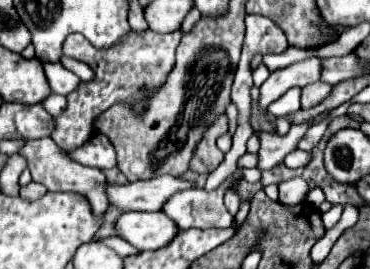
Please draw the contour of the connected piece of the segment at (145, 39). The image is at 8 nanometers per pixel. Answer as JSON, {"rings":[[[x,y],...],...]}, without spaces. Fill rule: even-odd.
{"rings":[[[147,30],[143,32],[143,36],[135,36],[135,32],[131,32],[131,36],[127,36],[123,44],[111,48],[111,52],[95,52],[95,48],[91,48],[85,36],[67,36],[63,44],[63,54],[87,62],[95,70],[95,80],[81,82],[79,90],[67,96],[67,110],[55,118],[57,130],[55,134],[51,134],[51,138],[59,144],[59,148],[67,152],[81,148],[95,134],[97,118],[115,102],[127,102],[137,112],[145,110],[145,94],[147,90],[159,86],[159,82],[163,82],[163,76],[167,76],[167,72],[171,70],[171,64],[175,64],[175,48],[181,36],[183,34],[179,30],[169,34],[157,34]]]}

